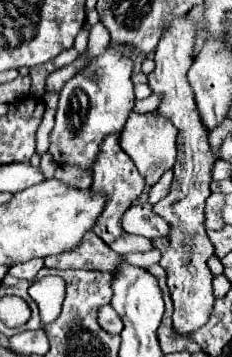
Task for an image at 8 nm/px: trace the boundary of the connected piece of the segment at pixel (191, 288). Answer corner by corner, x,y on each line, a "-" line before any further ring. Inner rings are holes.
178,16
172,20
172,24
162,32
162,40
156,46
154,72
148,74
148,84
154,92
164,94
162,104
158,106
158,112
162,112
166,118
172,120
172,124
178,128
178,158
174,164
174,180
170,186
170,194
154,204
154,212
162,216
170,224
170,236
152,240
154,246
162,252
160,266
168,274
168,288
174,302
174,330
182,334
190,334
206,324
212,304
214,304
214,292
212,292
212,272
206,264
206,256
212,256
212,244
204,230
204,202
210,196
210,172
212,162
216,160
210,152
206,128
202,128
202,122
198,120
198,108
194,104
192,88
186,80
186,72
192,66
192,52
194,52
194,40
196,40
198,26
188,16

